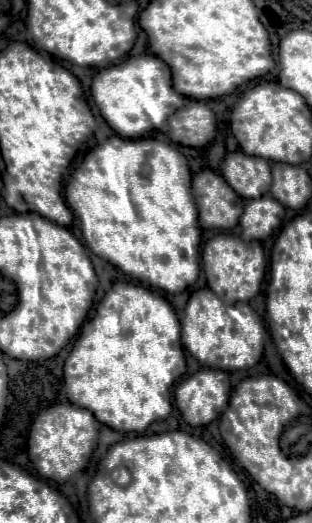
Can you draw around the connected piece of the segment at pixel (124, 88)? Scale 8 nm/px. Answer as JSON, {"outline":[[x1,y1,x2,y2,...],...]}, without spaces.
{"outline":[[136,55,98,71,92,79,92,99,106,123,122,137,142,137,152,129,164,131,166,119,186,101,172,87,170,67,154,55]]}

